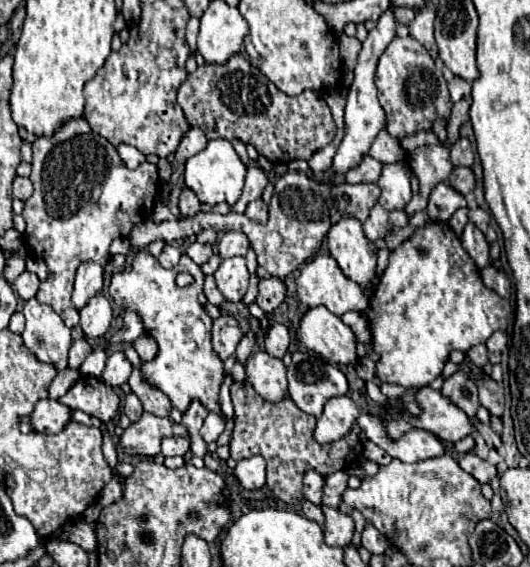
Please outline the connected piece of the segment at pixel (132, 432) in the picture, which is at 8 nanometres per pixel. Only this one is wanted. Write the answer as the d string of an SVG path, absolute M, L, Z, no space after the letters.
M143 413L137 423L131 423L119 439L119 447L125 455L143 455L155 457L161 453L163 437L187 437L187 429L181 429L171 423L169 417L155 417L151 413Z

